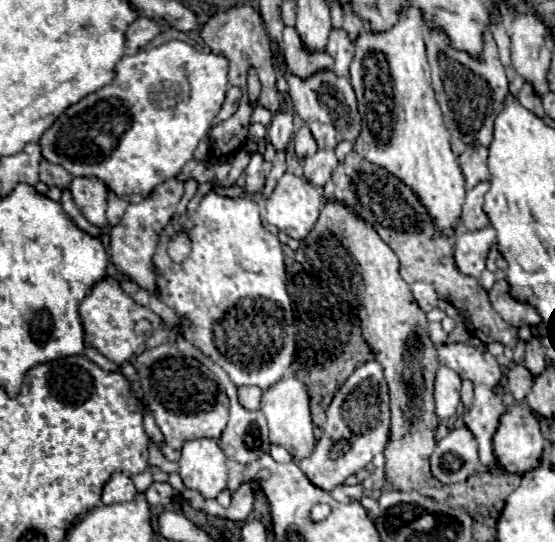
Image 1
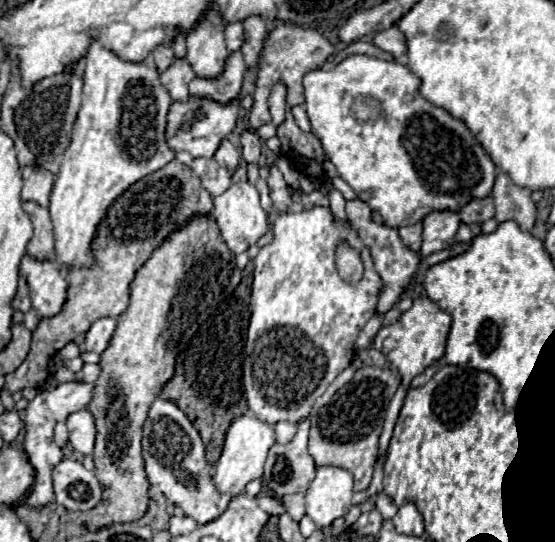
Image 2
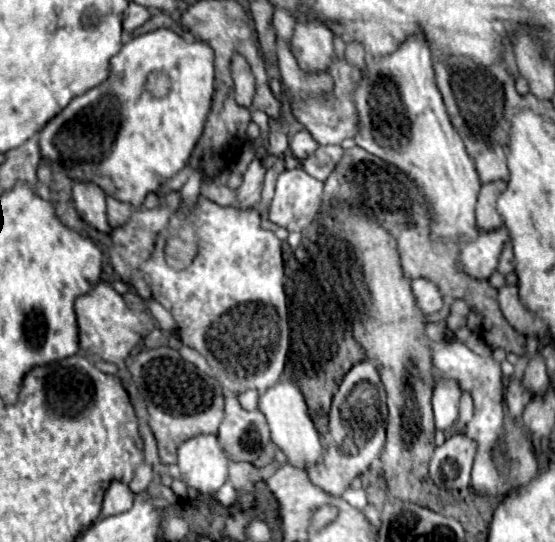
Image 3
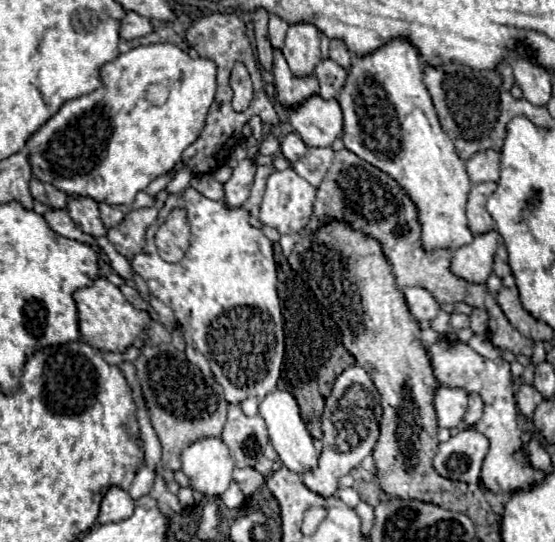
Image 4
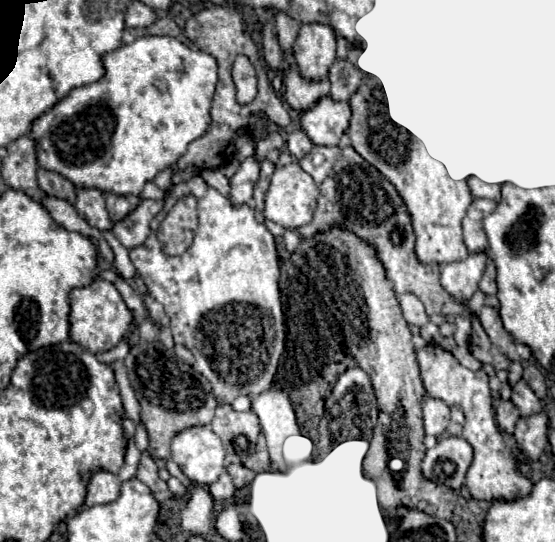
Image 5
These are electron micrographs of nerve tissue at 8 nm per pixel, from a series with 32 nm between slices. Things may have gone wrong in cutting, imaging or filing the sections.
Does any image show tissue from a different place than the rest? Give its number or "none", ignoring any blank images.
none

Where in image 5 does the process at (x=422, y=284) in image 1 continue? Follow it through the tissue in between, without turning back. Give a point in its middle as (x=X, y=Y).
(x=415, y=311)

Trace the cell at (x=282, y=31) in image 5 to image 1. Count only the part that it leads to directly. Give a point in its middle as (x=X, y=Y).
(x=288, y=12)

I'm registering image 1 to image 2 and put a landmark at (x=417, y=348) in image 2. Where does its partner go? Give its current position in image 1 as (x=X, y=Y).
(x=113, y=336)

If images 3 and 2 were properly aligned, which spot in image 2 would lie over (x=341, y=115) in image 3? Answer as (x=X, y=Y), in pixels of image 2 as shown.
(x=186, y=126)

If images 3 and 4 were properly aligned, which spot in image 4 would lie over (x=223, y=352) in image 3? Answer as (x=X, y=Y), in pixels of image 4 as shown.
(x=225, y=356)

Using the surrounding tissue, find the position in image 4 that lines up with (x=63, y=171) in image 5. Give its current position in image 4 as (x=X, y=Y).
(x=56, y=185)

